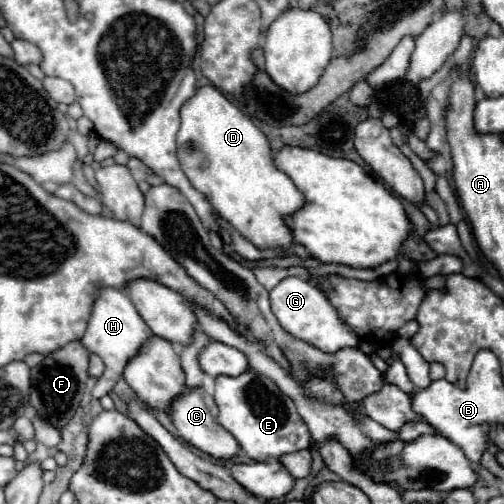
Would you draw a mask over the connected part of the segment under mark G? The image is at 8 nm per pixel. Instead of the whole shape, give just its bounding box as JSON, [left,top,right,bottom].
[271,277,361,353]

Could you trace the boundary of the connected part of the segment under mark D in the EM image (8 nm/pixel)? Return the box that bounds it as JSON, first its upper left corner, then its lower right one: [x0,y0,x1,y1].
[177,85,305,249]

